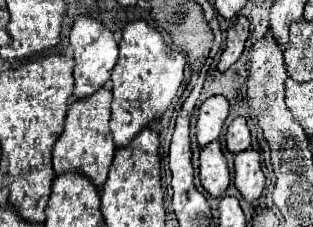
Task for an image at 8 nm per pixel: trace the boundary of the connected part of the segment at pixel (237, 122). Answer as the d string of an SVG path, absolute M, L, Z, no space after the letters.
M236 117L230 125L228 125L228 133L226 133L226 147L232 151L232 153L240 153L240 151L246 151L252 143L252 137L250 137L250 129L246 125L246 119L244 117Z

